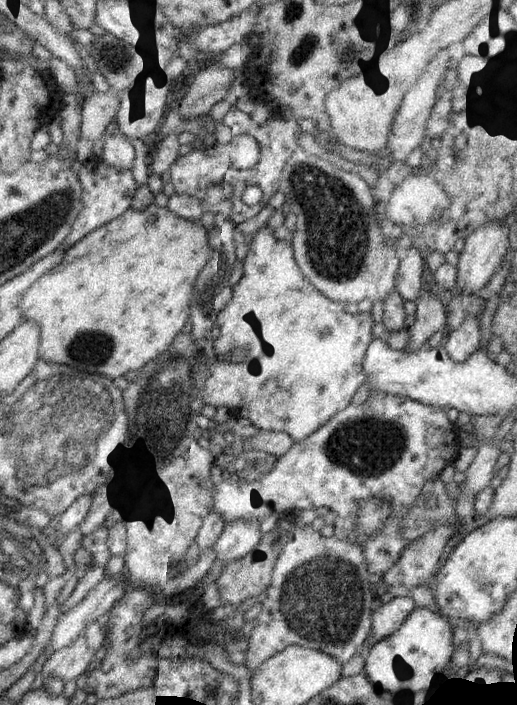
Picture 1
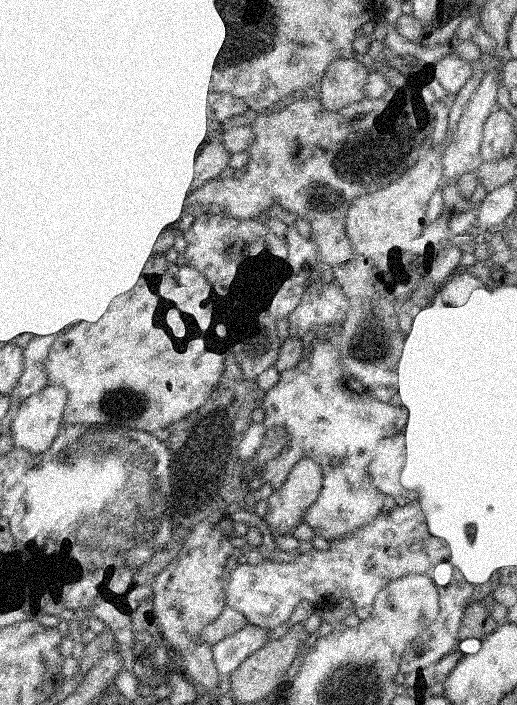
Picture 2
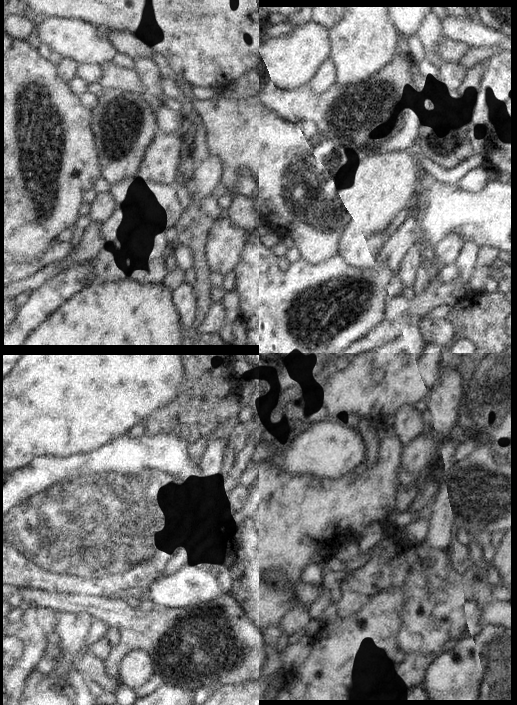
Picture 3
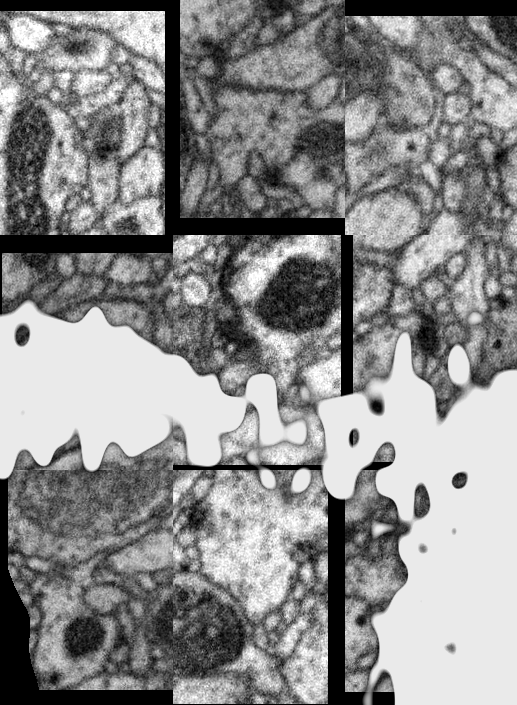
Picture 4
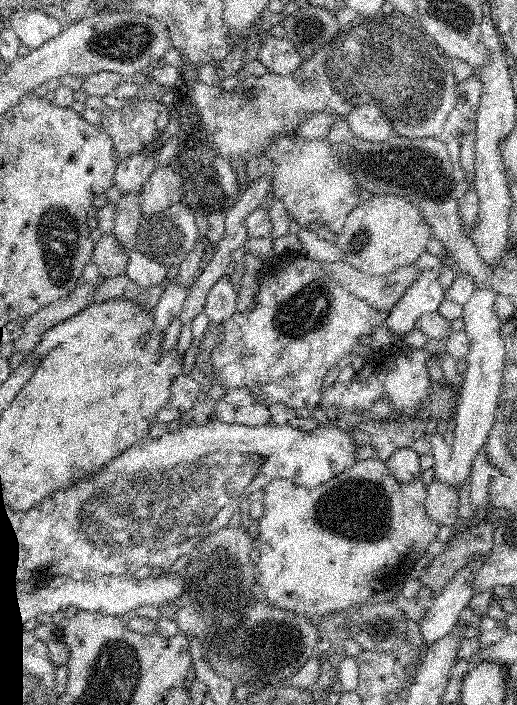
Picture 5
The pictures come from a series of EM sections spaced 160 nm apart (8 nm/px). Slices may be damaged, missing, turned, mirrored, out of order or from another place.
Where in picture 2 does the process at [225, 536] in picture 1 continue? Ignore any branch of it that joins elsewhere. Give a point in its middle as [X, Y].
[229, 654]

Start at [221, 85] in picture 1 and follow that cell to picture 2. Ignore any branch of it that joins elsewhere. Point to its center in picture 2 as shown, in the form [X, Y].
[214, 158]

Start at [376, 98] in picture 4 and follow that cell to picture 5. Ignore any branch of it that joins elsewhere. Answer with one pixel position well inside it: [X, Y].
[366, 121]

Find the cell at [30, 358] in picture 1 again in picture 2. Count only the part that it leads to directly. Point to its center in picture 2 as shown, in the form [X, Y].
[35, 426]

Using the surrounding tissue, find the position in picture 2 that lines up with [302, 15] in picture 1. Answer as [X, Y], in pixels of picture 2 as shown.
[318, 111]

